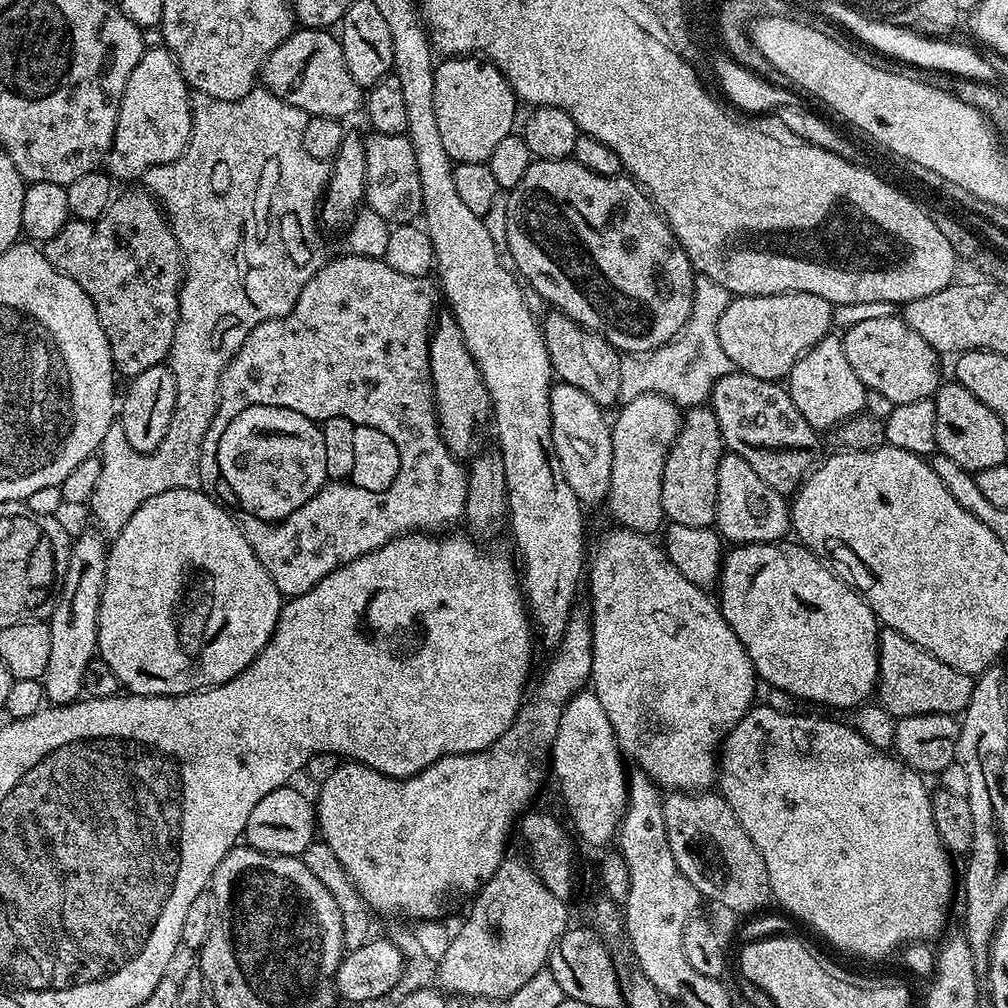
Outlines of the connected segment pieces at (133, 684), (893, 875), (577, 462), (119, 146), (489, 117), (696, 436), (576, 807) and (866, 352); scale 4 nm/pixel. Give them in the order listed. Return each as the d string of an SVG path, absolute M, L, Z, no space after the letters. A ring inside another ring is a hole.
M171 488L162 494L154 494L130 514L130 522L122 526L122 530L111 537L106 562L106 582L102 586L100 605L98 606L98 638L96 651L99 659L114 670L121 685L129 693L137 696L181 696L187 692L200 692L203 688L213 688L219 684L230 682L246 666L258 658L260 651L270 642L280 617L282 597L278 586L274 586L274 578L258 562L250 542L244 537L244 531L236 525L232 515L226 511L209 493L200 488Z
M749 708L748 713L728 733L718 753L719 795L732 807L738 822L742 822L742 830L746 830L754 846L758 846L762 862L766 862L766 870L770 874L775 903L780 903L785 908L781 909L789 917L809 924L834 947L852 956L865 956L868 960L888 956L896 947L899 949L913 942L932 942L948 920L948 907L952 904L953 857L940 841L934 826L932 797L924 780L921 773L915 772L909 764L903 764L895 755L883 748L870 746L870 742L866 742L866 738L862 738L862 734L858 734L851 723L839 724L836 720L823 720L820 716L787 716L776 708Z
M559 382L553 383L550 394L550 414L552 415L552 437L558 462L562 462L562 474L570 482L581 505L596 504L605 499L610 486L610 462L612 461L612 429L609 421L604 421L601 405L582 394L578 386Z
M163 46L145 47L138 66L130 73L126 82L126 90L122 94L122 102L118 110L118 122L112 139L112 149L106 157L106 171L113 181L139 181L145 172L159 164L169 164L184 153L188 139L192 133L192 96L176 57Z
M469 54L444 58L437 63L434 74L434 114L438 118L438 134L442 137L442 146L446 146L446 154L450 154L456 164L485 163L490 154L494 154L494 146L498 146L502 138L513 135L515 128L512 127L518 124L516 104L518 97L515 90L491 60Z
M697 406L683 413L680 432L668 449L662 474L662 506L664 515L673 524L712 528L716 523L718 498L718 466L726 447L720 435L718 418L711 407Z
M585 690L572 696L562 710L558 734L552 743L551 764L577 834L596 848L611 840L613 843L628 805L626 760L616 740L614 726L610 726L610 718L606 718L606 710L602 710L602 702L598 702L595 692Z
M899 315L870 318L847 329L842 336L846 359L854 366L854 374L869 392L886 394L892 405L927 400L942 383L941 357L922 339L922 334L910 330Z

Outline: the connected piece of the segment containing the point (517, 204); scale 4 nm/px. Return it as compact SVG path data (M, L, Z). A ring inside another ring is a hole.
M571 158L567 160L533 159L526 174L522 174L522 182L518 182L518 186L514 186L507 196L506 242L510 242L510 254L514 254L514 262L518 262L518 273L523 283L531 291L538 293L544 299L545 305L551 306L555 311L563 312L583 328L589 328L591 332L606 338L606 342L610 342L621 354L653 352L655 348L661 348L663 344L670 343L684 329L692 313L698 276L686 250L678 242L674 230L664 219L660 209L653 204L651 196L635 180L624 174L619 176L594 174L594 170L586 170L586 166Z

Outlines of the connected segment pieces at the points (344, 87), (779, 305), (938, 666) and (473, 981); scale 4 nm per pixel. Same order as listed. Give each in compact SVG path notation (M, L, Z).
M301 27L283 40L264 59L262 84L277 96L279 103L294 106L309 116L345 118L362 108L362 89L346 68L339 39L323 28Z
M783 292L782 294L774 294L773 296L738 296L729 299L722 318L718 318L718 342L722 342L722 350L726 354L726 358L730 358L733 369L744 372L746 375L753 375L754 378L780 382L787 377L788 372L795 366L800 356L806 355L823 336L827 336L833 331L833 307L833 304L826 298L818 298L818 294L810 294L809 292Z
M884 628L880 632L878 700L893 718L918 714L956 716L963 713L970 702L973 683L973 677L946 666L892 628Z
M505 858L495 874L483 881L482 887L475 893L476 905L473 906L468 921L454 932L447 950L438 961L439 987L445 993L457 992L460 996L466 996L465 998L506 999L546 968L552 948L570 927L569 905L550 894L535 868L524 864Z

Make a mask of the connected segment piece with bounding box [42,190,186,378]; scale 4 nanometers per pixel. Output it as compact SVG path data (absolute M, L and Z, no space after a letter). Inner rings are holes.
M139 191L119 193L96 220L69 219L54 238L42 244L50 266L74 278L94 302L110 346L112 367L125 378L167 361L180 317L180 283L186 271L163 208L151 192Z

